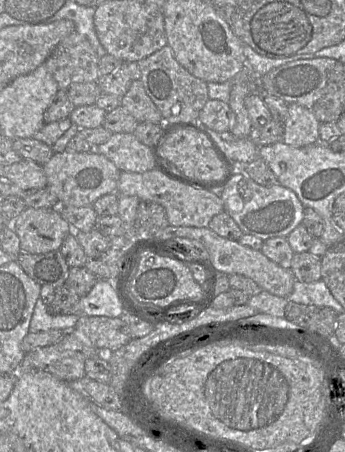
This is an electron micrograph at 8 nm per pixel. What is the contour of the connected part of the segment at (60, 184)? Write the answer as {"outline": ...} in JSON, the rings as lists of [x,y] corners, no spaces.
{"outline":[[[95,149],[89,152],[65,150],[54,153],[42,167],[47,179],[46,187],[57,196],[59,206],[92,206],[101,196],[116,192],[121,173],[112,161]]]}

